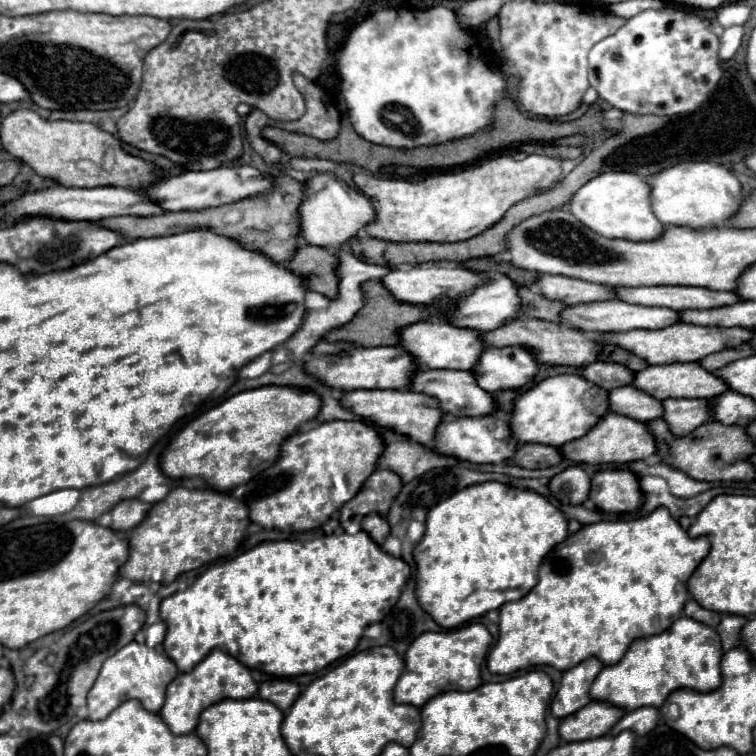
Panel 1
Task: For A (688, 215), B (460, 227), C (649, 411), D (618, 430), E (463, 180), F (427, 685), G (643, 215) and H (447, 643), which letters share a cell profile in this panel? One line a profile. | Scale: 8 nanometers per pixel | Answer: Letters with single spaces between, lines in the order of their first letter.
A
B E
C
D
F H
G

